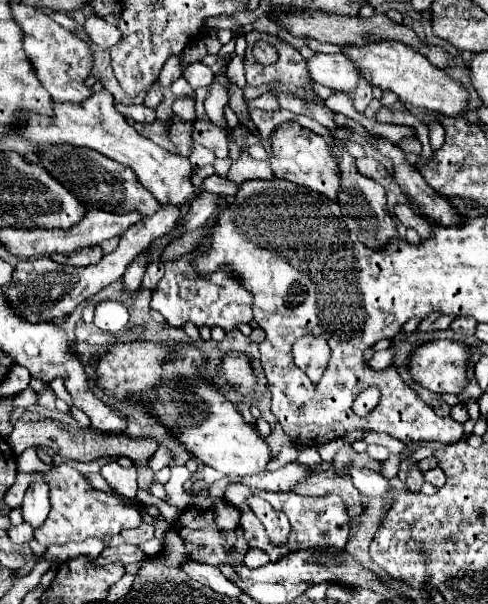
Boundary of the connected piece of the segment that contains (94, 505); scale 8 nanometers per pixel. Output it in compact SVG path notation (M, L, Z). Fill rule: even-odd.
M64 463L52 467L52 471L44 473L42 479L50 487L52 511L50 511L46 523L38 531L34 531L34 537L36 537L36 541L40 541L46 547L64 545L70 541L84 541L88 537L104 539L106 535L118 535L120 531L134 529L142 523L138 509L126 497L92 489L92 485L88 485L76 469L72 469Z

